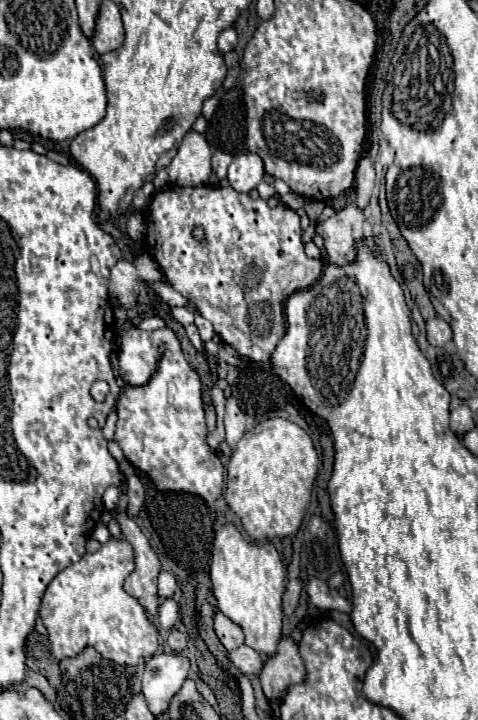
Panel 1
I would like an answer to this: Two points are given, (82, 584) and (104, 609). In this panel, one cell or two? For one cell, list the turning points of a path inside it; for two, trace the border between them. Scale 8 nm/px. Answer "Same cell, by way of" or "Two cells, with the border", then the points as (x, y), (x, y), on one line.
Same cell, by way of (89, 598)

